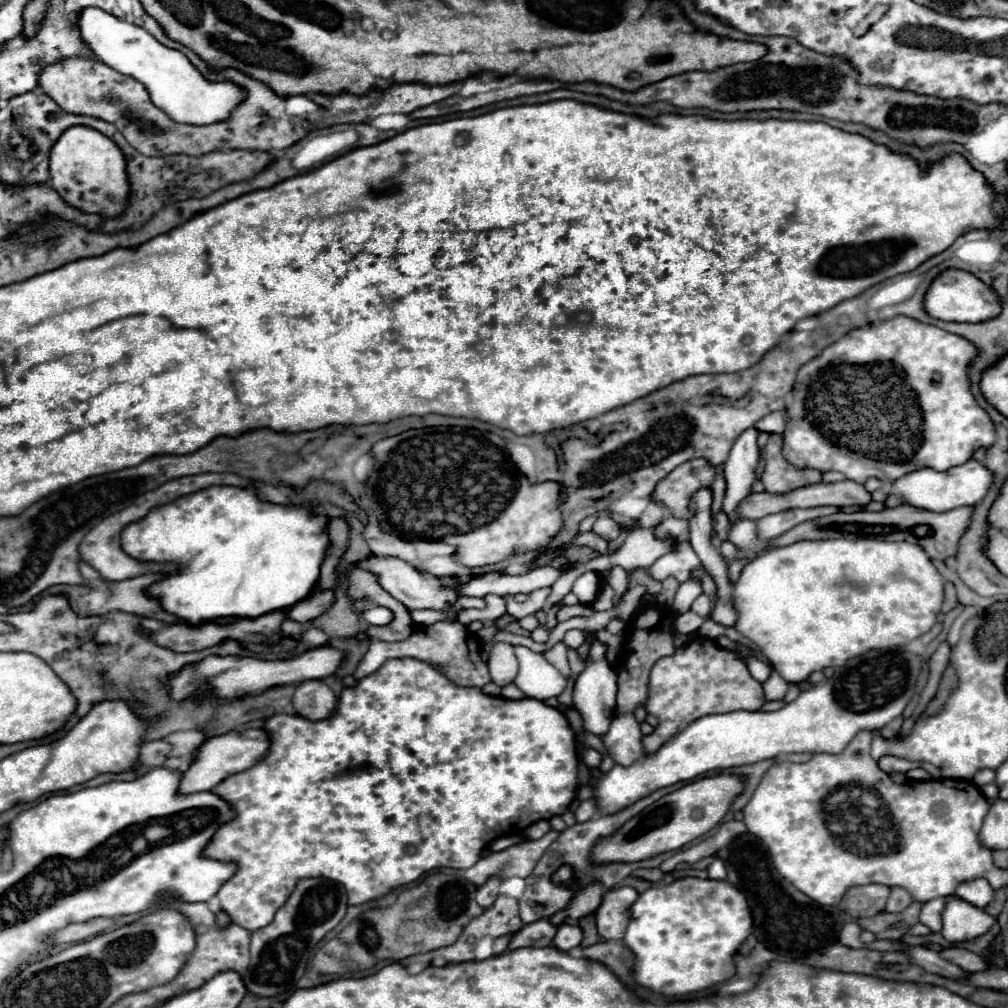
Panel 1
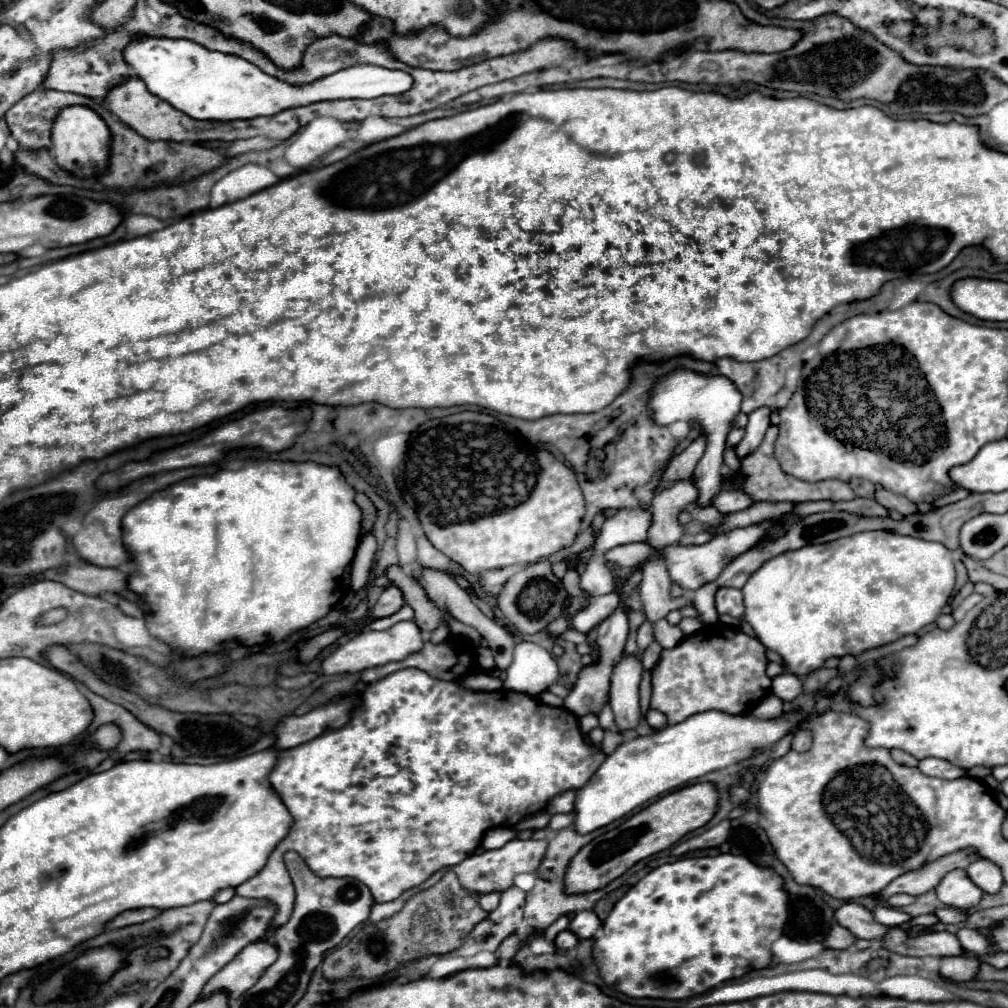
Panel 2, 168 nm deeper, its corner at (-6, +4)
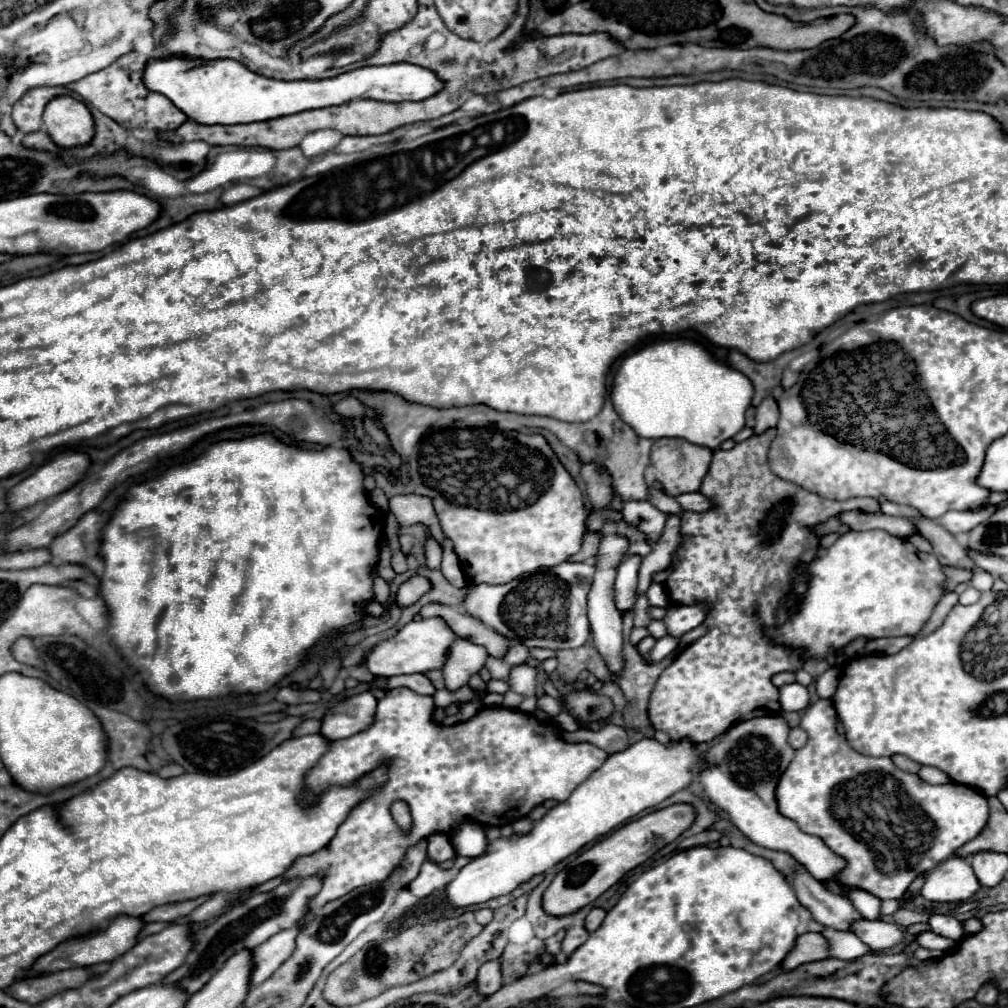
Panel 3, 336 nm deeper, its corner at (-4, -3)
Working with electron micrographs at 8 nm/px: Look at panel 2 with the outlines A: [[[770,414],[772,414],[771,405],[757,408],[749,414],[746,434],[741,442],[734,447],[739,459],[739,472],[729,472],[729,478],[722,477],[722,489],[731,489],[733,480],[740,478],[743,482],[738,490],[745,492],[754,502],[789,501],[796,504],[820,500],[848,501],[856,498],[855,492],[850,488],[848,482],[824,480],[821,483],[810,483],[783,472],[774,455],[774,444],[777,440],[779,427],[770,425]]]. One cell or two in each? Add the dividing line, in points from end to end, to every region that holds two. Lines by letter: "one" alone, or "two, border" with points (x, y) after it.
A: two, border (770, 425), (759, 445), (753, 451), (738, 458)

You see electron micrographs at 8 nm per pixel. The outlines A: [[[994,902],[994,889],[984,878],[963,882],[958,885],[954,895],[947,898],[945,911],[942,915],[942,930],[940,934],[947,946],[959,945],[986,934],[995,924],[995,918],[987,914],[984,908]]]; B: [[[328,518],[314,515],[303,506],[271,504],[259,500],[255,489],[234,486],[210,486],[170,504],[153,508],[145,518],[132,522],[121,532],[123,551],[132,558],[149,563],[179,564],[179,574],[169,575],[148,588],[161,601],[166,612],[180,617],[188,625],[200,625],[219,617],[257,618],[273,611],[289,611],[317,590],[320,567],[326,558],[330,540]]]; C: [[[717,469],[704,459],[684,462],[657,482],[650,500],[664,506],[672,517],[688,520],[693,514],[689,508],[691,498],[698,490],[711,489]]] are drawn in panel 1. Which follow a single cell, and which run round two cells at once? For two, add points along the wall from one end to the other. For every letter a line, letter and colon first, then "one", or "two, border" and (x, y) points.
A: two, border (953, 895), (968, 902), (983, 910)
B: one
C: one

